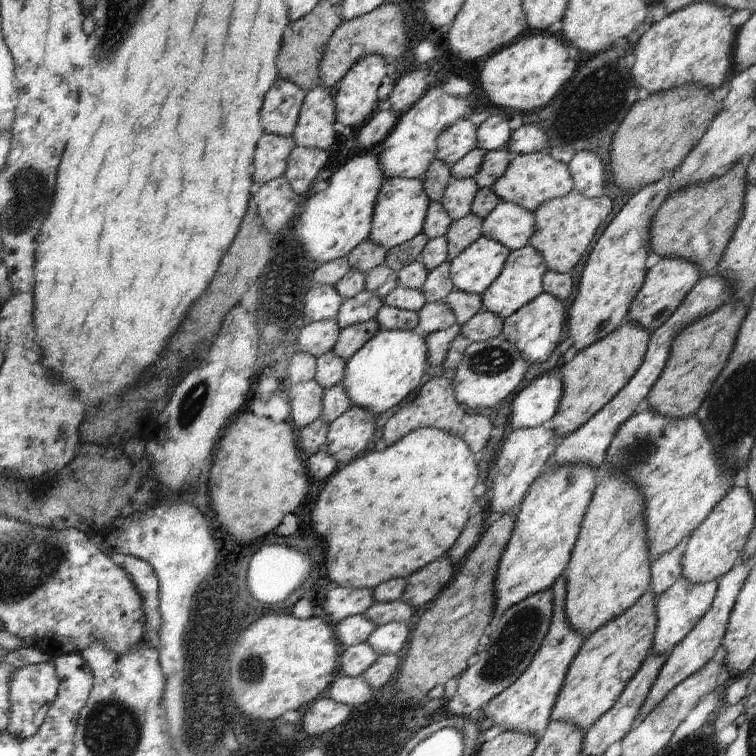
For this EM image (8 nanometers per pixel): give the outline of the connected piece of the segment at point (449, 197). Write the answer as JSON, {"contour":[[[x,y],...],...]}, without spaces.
{"contour":[[[473,177],[467,179],[452,178],[451,183],[443,192],[442,200],[440,200],[446,214],[453,221],[464,218],[471,212],[471,204],[478,189]]]}

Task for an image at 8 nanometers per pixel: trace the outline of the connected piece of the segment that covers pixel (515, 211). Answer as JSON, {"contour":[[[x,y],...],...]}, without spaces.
{"contour":[[[500,201],[483,218],[482,235],[490,237],[511,251],[529,244],[534,232],[534,213],[521,206]]]}

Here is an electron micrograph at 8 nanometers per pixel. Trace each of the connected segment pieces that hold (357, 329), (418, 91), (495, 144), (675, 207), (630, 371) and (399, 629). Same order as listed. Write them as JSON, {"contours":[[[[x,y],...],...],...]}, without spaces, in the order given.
{"contours":[[[[376,319],[358,323],[340,331],[333,351],[341,359],[349,359],[363,344],[366,344],[379,331]]],[[[410,72],[408,76],[395,82],[385,105],[398,116],[404,114],[427,91],[428,83],[424,72]]],[[[492,114],[477,126],[477,148],[486,152],[504,148],[513,133],[508,122],[506,116]]],[[[736,163],[724,176],[670,193],[651,219],[650,252],[662,257],[684,259],[694,263],[702,276],[717,270],[738,221],[742,218],[746,192],[746,166]]],[[[620,325],[612,334],[595,342],[556,370],[563,384],[556,414],[547,422],[558,438],[576,432],[600,412],[628,384],[642,364],[651,334],[638,325]]],[[[391,622],[377,626],[366,643],[376,654],[396,655],[407,644],[408,637],[407,623]]]]}

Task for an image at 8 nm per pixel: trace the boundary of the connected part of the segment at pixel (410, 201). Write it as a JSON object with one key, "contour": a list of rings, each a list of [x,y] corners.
{"contour":[[[386,177],[379,188],[372,217],[368,241],[384,247],[396,248],[423,232],[429,198],[420,178]]]}

